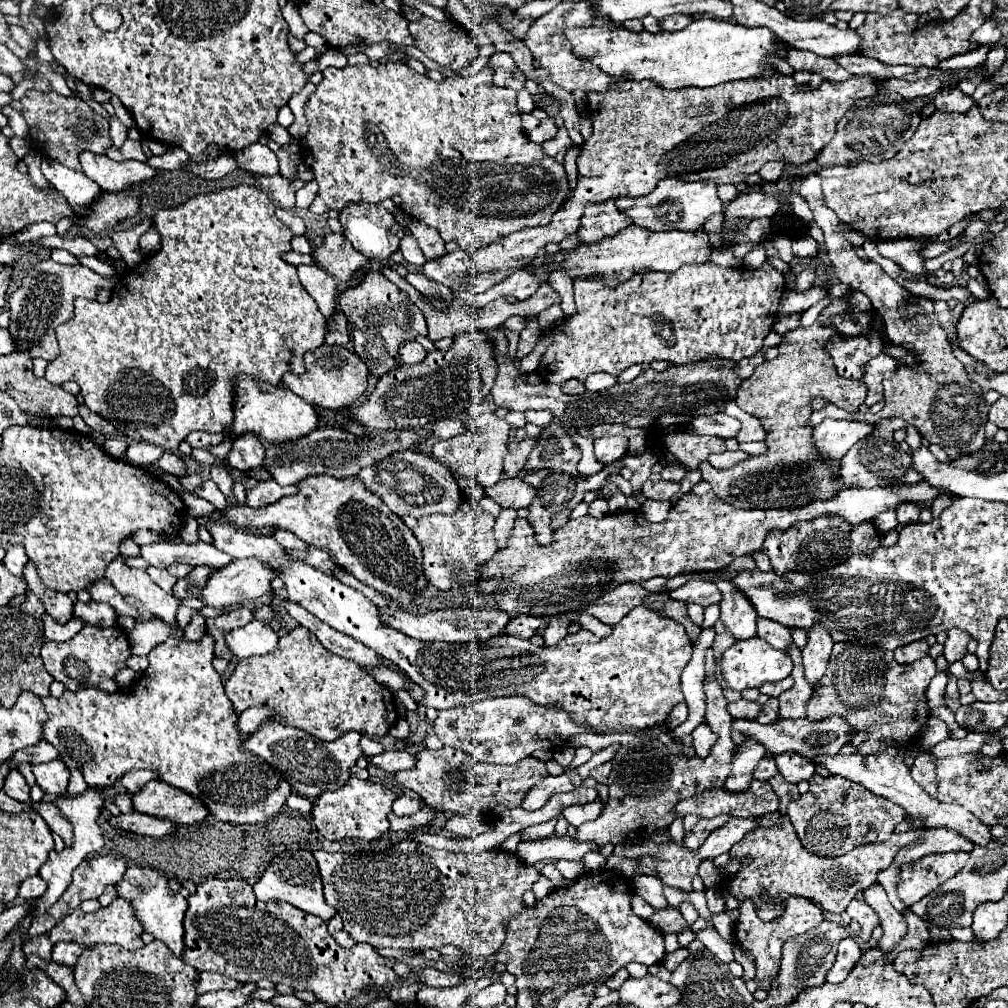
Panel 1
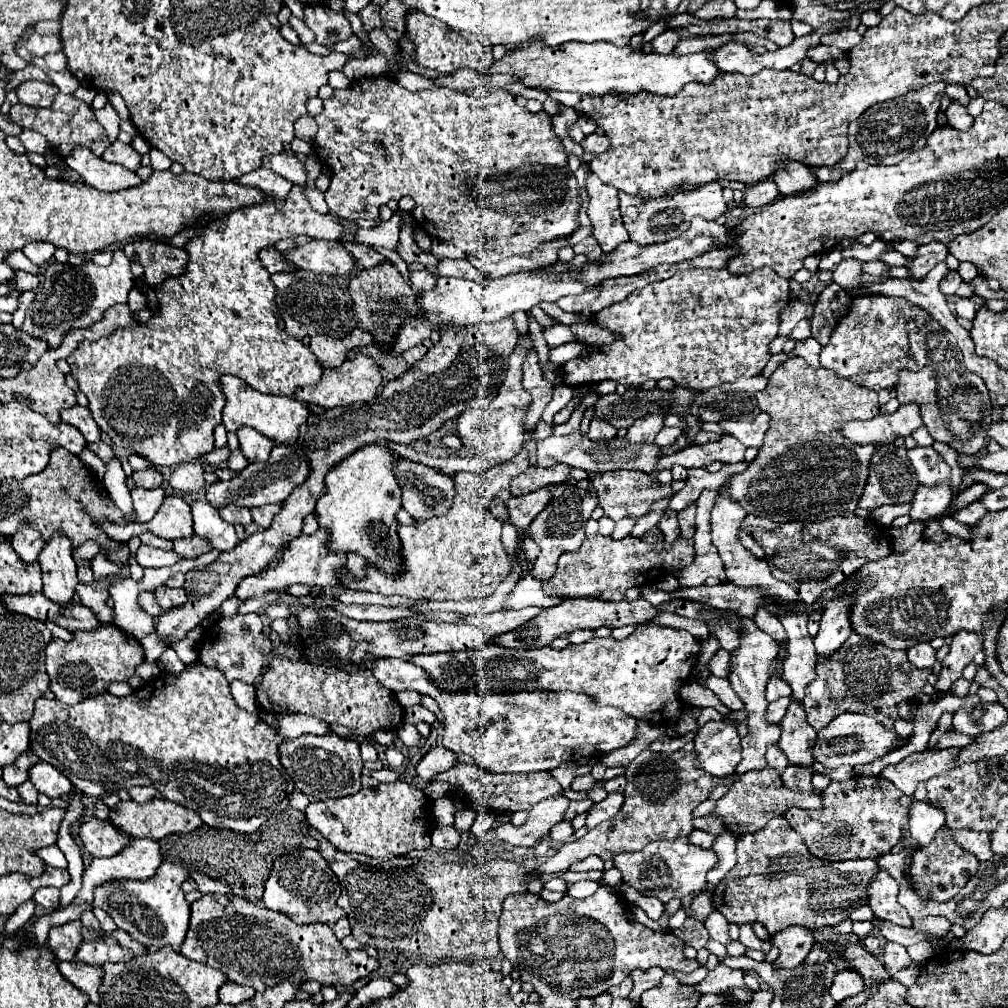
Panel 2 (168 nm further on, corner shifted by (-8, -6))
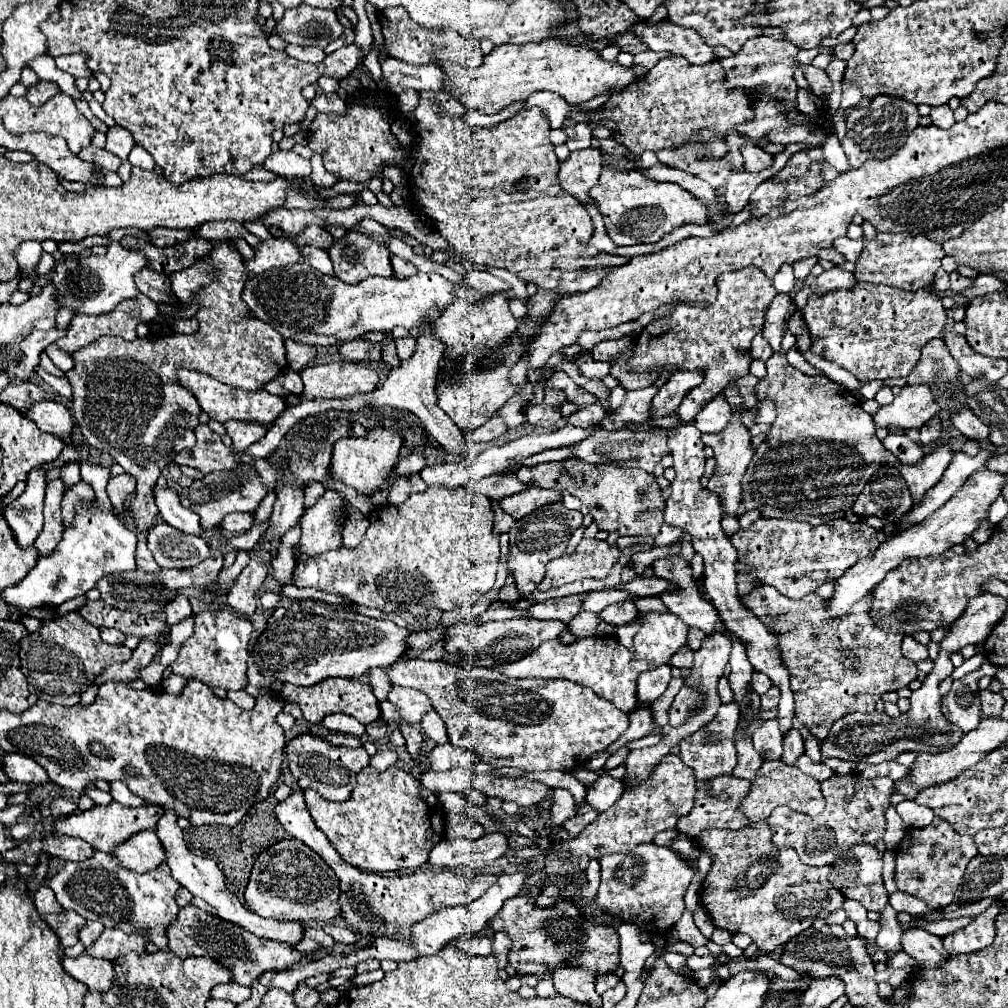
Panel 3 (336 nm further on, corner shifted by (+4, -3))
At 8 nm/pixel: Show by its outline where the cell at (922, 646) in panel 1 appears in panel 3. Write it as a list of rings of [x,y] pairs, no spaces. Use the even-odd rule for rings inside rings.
[[[905,636],[901,648],[903,648],[905,656],[907,656],[909,660],[913,660],[913,662],[917,662],[917,660],[925,660],[925,658],[929,656],[929,654],[927,654],[927,646],[915,642],[913,636]]]

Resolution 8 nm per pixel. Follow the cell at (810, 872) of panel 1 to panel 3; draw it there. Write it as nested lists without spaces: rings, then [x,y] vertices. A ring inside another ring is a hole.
[[[765,820],[747,824],[741,830],[703,830],[697,844],[713,860],[703,880],[701,902],[705,910],[717,928],[751,936],[763,952],[773,952],[815,920],[829,918],[845,900],[841,892],[829,888],[831,866],[805,866],[793,848],[773,848]]]

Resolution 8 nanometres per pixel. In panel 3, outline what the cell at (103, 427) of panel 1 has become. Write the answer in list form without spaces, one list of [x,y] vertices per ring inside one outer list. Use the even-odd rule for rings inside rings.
[[[53,400],[33,402],[25,412],[25,418],[33,420],[41,432],[55,434],[55,436],[69,436],[73,430],[73,416],[71,412]]]

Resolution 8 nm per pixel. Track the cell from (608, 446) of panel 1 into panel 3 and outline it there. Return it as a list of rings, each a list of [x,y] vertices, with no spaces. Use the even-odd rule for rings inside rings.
[[[675,372],[667,384],[661,386],[659,394],[653,400],[653,414],[655,416],[667,416],[675,412],[675,408],[681,404],[681,400],[697,388],[705,378],[705,372]]]

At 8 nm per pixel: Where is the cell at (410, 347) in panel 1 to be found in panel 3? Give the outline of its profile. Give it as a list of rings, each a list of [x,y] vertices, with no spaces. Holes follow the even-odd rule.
[[[407,336],[407,338],[401,338],[401,340],[395,340],[395,346],[397,346],[397,354],[401,360],[407,360],[409,356],[413,356],[413,348],[415,348],[415,338]]]

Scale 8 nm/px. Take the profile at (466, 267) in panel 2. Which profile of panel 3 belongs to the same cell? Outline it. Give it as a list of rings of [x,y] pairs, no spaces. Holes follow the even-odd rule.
[[[449,262],[449,266],[457,268],[457,272],[465,274],[465,278],[469,280],[471,288],[475,288],[477,292],[495,292],[495,290],[509,290],[511,292],[511,284],[509,282],[503,282],[495,276],[491,276],[489,272],[477,272],[477,270],[465,270],[461,264],[457,262]]]

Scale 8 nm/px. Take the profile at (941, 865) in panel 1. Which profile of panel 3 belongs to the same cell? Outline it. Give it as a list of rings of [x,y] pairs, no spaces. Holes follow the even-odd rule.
[[[935,818],[925,828],[911,828],[899,842],[895,856],[895,884],[901,892],[923,900],[929,908],[943,908],[953,902],[955,890],[963,882],[965,868],[973,856],[977,856],[977,846],[973,836],[957,834],[947,820]]]

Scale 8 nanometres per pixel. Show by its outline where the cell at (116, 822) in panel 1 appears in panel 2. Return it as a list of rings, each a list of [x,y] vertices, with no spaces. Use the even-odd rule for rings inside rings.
[[[95,817],[81,825],[79,835],[83,847],[95,857],[117,855],[131,843],[131,837],[123,833],[119,827],[111,825],[109,821],[99,821]]]

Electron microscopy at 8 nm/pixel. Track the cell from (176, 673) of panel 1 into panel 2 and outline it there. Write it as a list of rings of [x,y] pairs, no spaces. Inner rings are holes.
[[[195,661],[185,665],[185,669],[177,675],[171,673],[161,673],[157,679],[147,681],[145,685],[141,685],[139,689],[135,689],[131,695],[127,697],[115,697],[111,693],[99,693],[93,697],[83,699],[81,703],[75,705],[63,705],[57,699],[45,699],[39,697],[35,703],[35,713],[29,721],[29,725],[33,727],[33,747],[31,751],[35,751],[35,755],[41,757],[41,761],[51,763],[53,767],[57,767],[61,773],[65,773],[67,779],[71,779],[73,787],[83,791],[85,795],[111,795],[113,789],[129,789],[135,785],[153,785],[157,787],[157,791],[161,793],[161,797],[171,799],[175,803],[181,803],[193,811],[197,811],[203,819],[205,825],[209,827],[217,827],[217,829],[231,829],[231,831],[241,831],[241,833],[249,833],[249,831],[257,831],[257,827],[261,827],[267,819],[281,815],[283,809],[289,807],[291,801],[291,793],[293,793],[293,779],[283,771],[283,765],[279,763],[279,753],[277,753],[277,745],[283,741],[283,737],[279,733],[275,733],[265,721],[261,721],[257,715],[247,713],[245,709],[237,707],[235,699],[229,693],[229,681],[225,679],[225,675],[217,669],[217,667],[205,667],[203,663]]]

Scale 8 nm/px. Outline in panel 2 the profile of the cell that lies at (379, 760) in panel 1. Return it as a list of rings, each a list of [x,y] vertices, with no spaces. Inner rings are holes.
[[[433,747],[427,755],[423,755],[423,759],[417,763],[417,777],[421,777],[423,781],[433,779],[437,773],[447,771],[449,767],[453,767],[457,763],[455,753],[445,749],[445,747]]]

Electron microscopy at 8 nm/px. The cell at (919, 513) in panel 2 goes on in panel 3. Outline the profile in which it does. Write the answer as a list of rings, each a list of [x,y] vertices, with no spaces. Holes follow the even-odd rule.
[[[945,444],[945,446],[933,448],[929,454],[925,454],[925,458],[919,464],[901,466],[901,476],[905,478],[915,502],[921,500],[921,496],[925,496],[925,492],[941,480],[941,476],[947,470],[951,460],[953,460],[953,450],[951,450],[951,446]]]

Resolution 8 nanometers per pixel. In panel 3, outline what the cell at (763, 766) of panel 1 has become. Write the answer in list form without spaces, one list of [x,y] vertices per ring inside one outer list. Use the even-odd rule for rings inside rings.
[[[767,720],[753,732],[753,746],[765,760],[779,760],[783,754],[783,734],[777,720]]]

